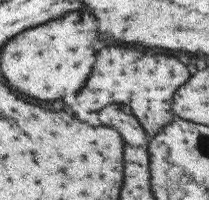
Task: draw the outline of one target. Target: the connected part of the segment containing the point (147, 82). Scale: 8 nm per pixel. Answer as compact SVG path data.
M105 47L97 51L93 71L85 87L77 93L77 105L83 111L99 111L109 103L125 103L139 119L143 129L153 137L173 121L173 93L189 79L187 67L169 55L149 55L127 47Z

